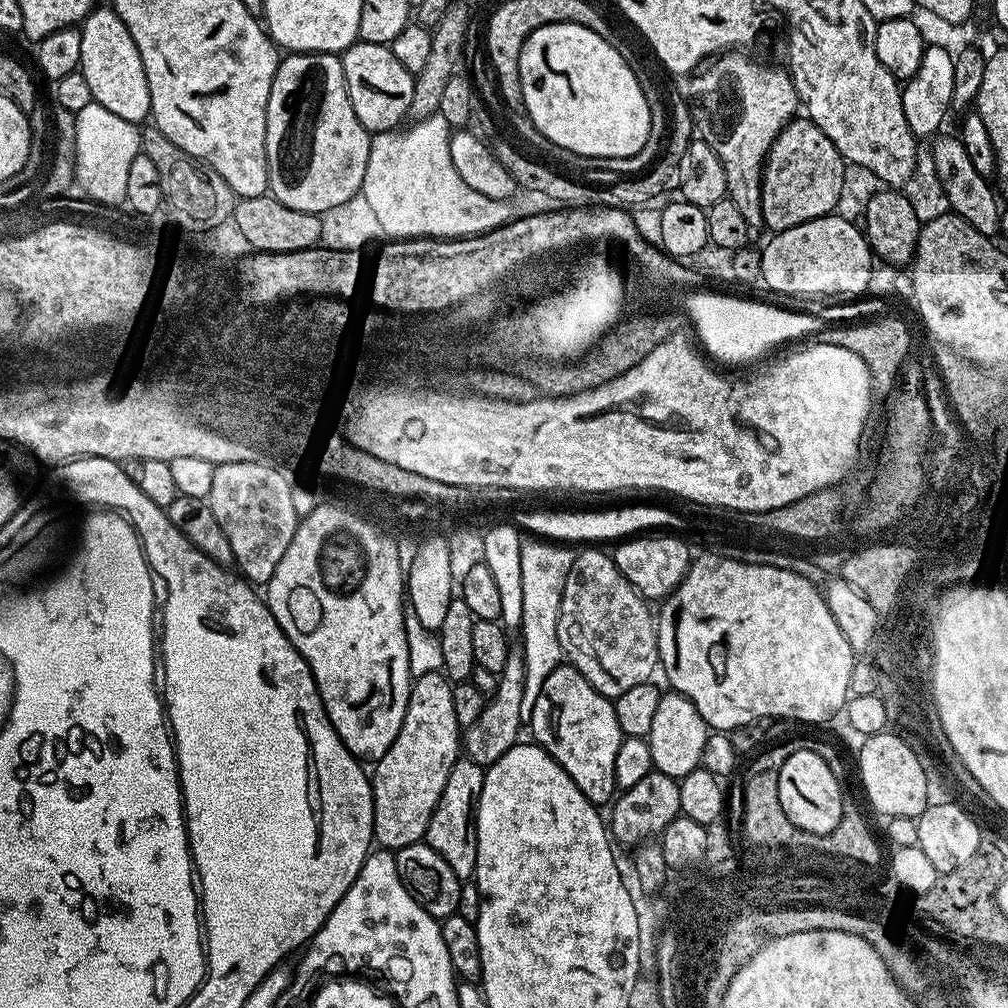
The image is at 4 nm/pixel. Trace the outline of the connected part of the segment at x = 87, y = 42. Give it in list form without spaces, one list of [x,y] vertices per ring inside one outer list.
[[[97,6],[89,12],[78,29],[81,34],[78,70],[90,86],[93,101],[106,106],[110,114],[126,118],[126,122],[143,125],[152,114],[150,86],[146,82],[146,70],[142,66],[138,46],[134,46],[134,38],[130,38],[130,30],[126,30],[122,18],[118,18],[115,8],[111,6]]]

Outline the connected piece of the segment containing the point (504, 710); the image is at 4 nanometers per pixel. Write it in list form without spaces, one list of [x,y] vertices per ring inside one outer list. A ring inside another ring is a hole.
[[[520,650],[509,651],[506,666],[498,673],[496,692],[487,697],[484,709],[469,728],[462,732],[462,752],[465,757],[485,766],[498,762],[521,739],[522,690],[526,686],[524,654]]]

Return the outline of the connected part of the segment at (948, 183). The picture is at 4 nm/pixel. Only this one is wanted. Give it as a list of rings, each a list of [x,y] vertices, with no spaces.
[[[937,135],[931,141],[931,144],[933,144],[930,167],[937,171],[936,179],[941,185],[945,203],[955,215],[970,222],[979,233],[989,238],[995,237],[1001,229],[1002,213],[1001,207],[998,208],[997,193],[993,190],[993,187],[991,190],[991,183],[974,170],[974,165],[971,164],[970,157],[966,155],[961,140],[955,135],[944,135]]]

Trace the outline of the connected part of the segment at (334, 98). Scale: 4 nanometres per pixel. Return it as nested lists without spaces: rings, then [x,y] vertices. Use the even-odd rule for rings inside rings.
[[[293,52],[281,59],[278,70],[274,74],[274,82],[270,86],[270,102],[266,110],[266,162],[268,163],[268,189],[287,208],[323,214],[329,212],[334,206],[342,206],[350,197],[357,195],[363,186],[363,175],[366,171],[367,156],[370,154],[370,133],[358,122],[354,114],[354,106],[350,106],[350,98],[346,90],[344,65],[339,55],[330,52]]]

